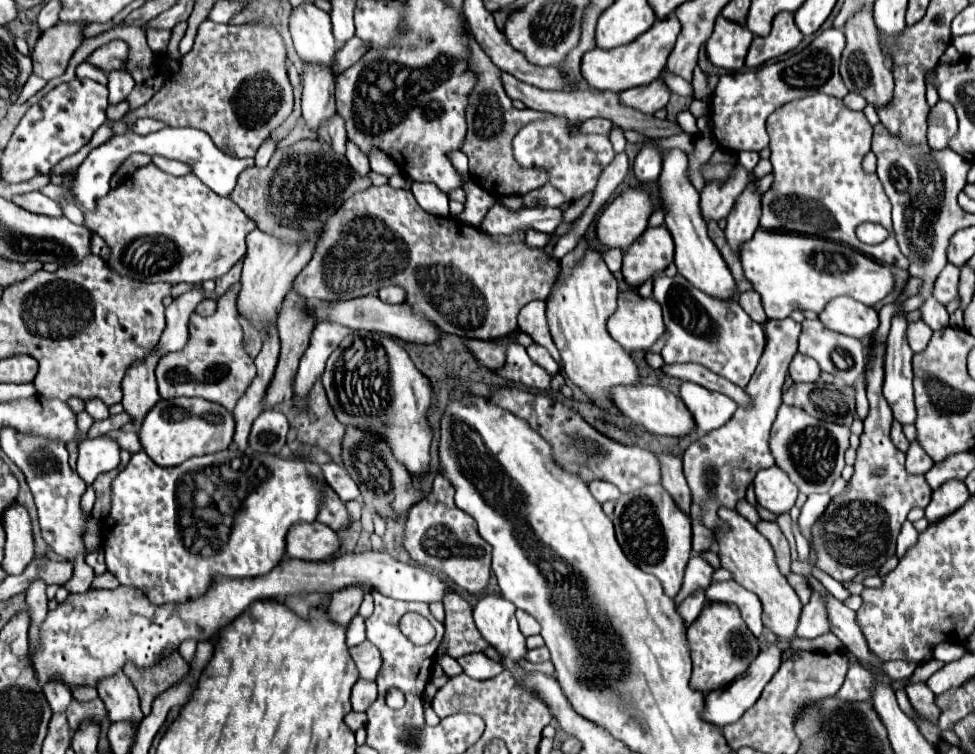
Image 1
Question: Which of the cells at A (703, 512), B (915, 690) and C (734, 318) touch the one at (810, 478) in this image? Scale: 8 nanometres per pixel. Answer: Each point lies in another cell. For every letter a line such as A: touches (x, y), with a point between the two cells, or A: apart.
A: touches (770, 433)
B: apart
C: apart

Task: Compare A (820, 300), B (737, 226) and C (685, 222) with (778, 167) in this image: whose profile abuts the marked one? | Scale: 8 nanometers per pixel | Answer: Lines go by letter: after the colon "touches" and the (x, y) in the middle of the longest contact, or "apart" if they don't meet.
A: touches (832, 240)
B: touches (760, 211)
C: apart

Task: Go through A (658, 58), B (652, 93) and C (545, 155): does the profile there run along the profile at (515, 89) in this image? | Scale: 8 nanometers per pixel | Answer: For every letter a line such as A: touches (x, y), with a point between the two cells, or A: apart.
A: touches (601, 90)
B: touches (632, 107)
C: touches (561, 115)

